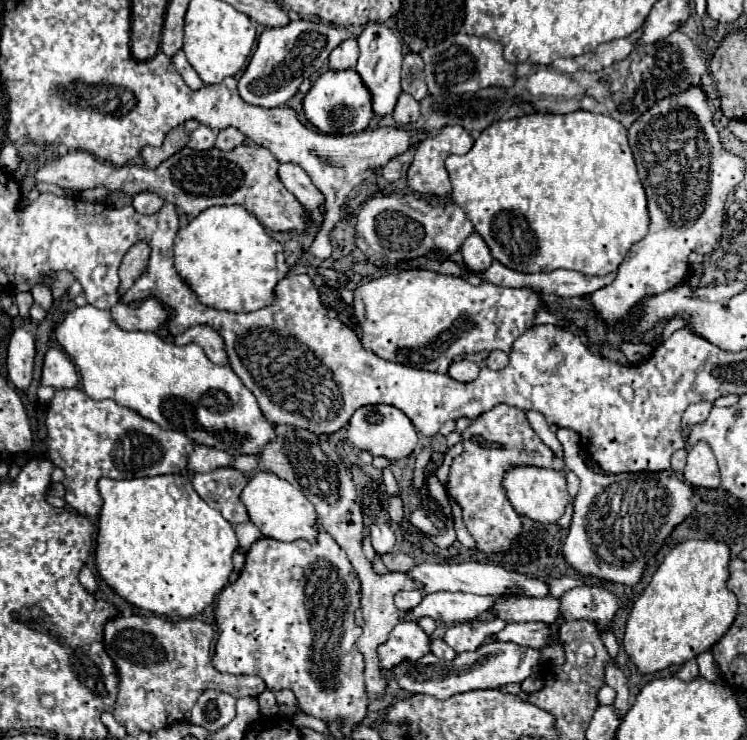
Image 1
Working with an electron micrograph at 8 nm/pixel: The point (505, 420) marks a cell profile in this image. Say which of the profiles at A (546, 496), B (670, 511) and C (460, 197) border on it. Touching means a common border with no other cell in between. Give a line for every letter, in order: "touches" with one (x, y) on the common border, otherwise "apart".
A: touches (515, 467)
B: touches (564, 463)
C: apart

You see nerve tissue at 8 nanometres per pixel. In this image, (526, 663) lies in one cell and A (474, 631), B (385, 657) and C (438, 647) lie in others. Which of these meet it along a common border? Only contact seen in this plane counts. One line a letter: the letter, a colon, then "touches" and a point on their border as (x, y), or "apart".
A: touches (477, 648)
B: touches (408, 660)
C: touches (443, 659)

